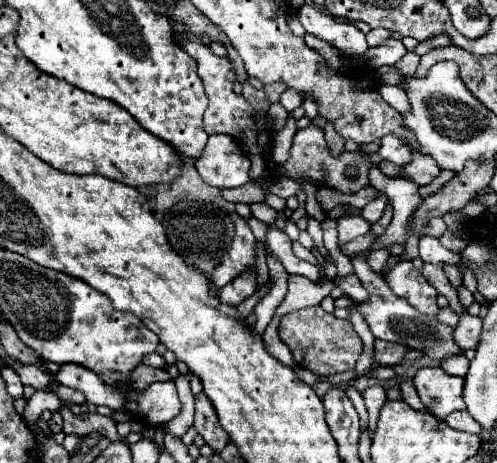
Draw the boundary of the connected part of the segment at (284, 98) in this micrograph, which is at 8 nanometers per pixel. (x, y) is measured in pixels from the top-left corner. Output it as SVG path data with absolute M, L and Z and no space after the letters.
M285 90L281 94L281 104L285 106L287 112L293 112L295 108L299 108L303 104L303 96L297 94L297 90Z

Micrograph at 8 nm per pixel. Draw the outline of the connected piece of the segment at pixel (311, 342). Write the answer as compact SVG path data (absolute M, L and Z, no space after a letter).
M321 306L303 308L289 312L283 316L283 322L279 326L279 336L289 346L295 364L301 368L307 368L319 376L331 376L337 372L347 372L355 368L357 358L363 352L361 338L353 330L349 320L339 320L333 314L327 314Z

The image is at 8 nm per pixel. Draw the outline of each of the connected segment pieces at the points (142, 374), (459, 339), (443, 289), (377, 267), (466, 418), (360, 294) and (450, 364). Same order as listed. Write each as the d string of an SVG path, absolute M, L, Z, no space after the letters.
M139 364L131 374L132 386L137 390L143 390L157 380L167 380L167 372L163 368L151 368L151 366Z
M465 310L455 328L455 342L461 344L463 350L467 350L467 348L475 348L479 338L481 338L481 318L469 316Z
M423 264L423 270L421 270L421 272L423 272L425 280L427 280L439 294L443 294L449 301L449 306L460 315L462 313L462 307L458 293L455 288L449 284L443 268L441 268L441 266L435 266L435 264Z
M375 250L369 254L369 266L371 270L375 270L375 274L383 274L387 260L389 260L387 250Z
M459 410L455 414L449 414L449 418L445 418L445 422L453 430L461 430L461 432L469 432L469 434L479 434L481 432L481 426L473 420L473 416L467 410Z
M347 274L345 278L335 278L337 280L337 288L343 290L343 294L351 296L355 302L363 302L363 298L367 298L367 290L361 286L357 274Z
M451 356L449 360L443 360L441 362L441 368L451 374L451 376L465 376L467 370L469 370L469 360L467 356Z

